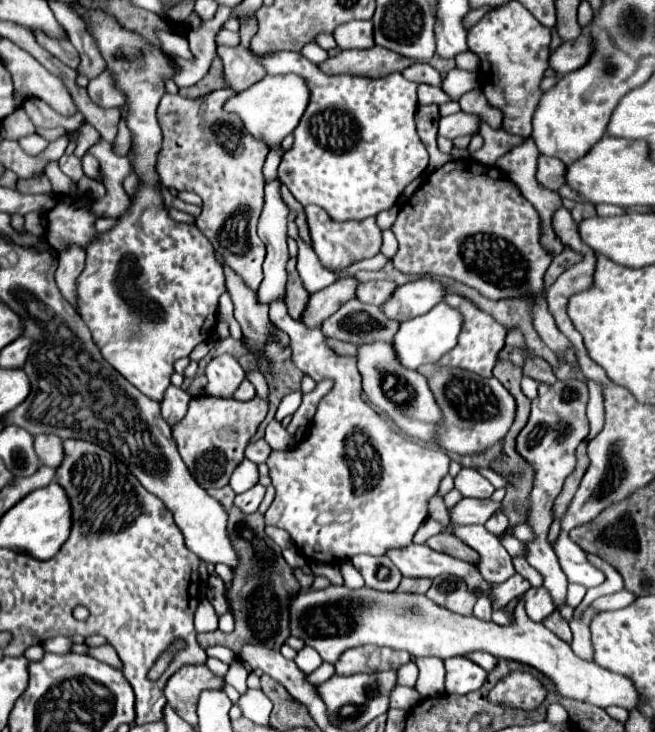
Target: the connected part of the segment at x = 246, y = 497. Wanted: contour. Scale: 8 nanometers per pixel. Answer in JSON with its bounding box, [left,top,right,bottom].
[235,485,265,513]

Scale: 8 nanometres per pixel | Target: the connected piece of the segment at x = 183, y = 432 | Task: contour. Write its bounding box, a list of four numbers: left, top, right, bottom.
[171,395,269,489]

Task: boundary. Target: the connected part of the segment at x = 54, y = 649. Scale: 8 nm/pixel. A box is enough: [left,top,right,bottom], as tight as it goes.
[43,637,73,653]

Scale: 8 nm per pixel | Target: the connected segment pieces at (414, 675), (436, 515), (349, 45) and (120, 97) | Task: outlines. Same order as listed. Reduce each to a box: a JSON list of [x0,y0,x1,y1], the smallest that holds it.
[[397,661,418,687],[428,495,449,526],[333,21,375,50],[87,71,125,107]]

